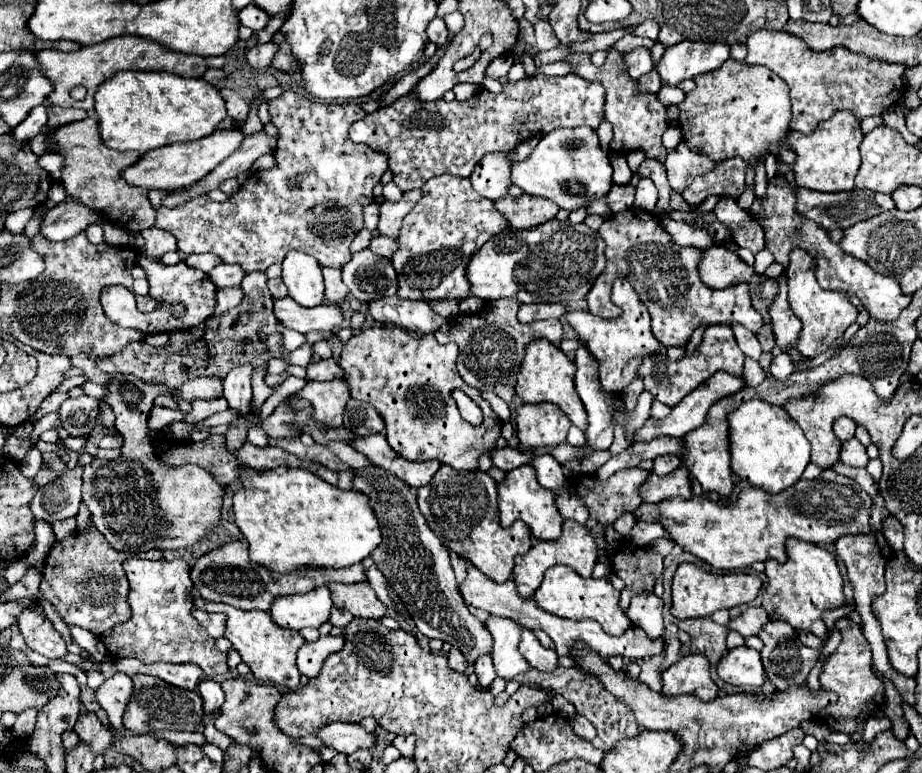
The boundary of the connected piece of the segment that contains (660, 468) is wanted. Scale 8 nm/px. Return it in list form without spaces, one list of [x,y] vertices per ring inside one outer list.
[[[661,455],[661,457],[657,457],[657,459],[653,461],[653,473],[657,473],[657,475],[667,475],[667,473],[671,473],[673,469],[677,469],[679,465],[681,465],[681,461],[679,461],[677,455]]]

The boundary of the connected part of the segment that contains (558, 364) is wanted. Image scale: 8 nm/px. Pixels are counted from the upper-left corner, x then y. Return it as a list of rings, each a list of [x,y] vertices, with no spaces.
[[[535,339],[525,347],[525,357],[517,375],[515,391],[525,403],[537,403],[537,401],[551,401],[563,409],[563,413],[569,417],[573,425],[579,429],[587,429],[587,411],[583,409],[583,403],[579,401],[579,395],[575,393],[573,377],[575,377],[575,363],[551,341],[547,339]]]

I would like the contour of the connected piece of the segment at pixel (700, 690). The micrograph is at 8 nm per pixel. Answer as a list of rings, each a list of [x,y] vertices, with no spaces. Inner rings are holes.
[[[687,655],[663,671],[663,695],[691,693],[703,701],[717,697],[719,689],[709,675],[709,661],[703,655]]]

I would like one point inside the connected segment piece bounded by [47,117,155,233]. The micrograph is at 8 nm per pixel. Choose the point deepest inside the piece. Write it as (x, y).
(91, 173)

